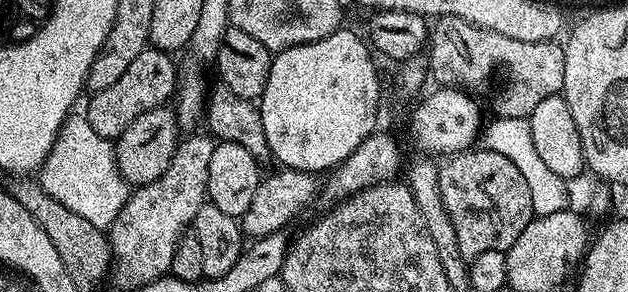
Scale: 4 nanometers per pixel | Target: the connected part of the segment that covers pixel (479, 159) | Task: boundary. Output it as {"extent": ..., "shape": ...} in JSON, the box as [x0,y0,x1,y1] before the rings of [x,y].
{"extent":[439,150,535,262],"shape":[[[466,150],[444,159],[439,169],[439,189],[441,202],[447,207],[457,234],[457,244],[468,262],[476,260],[485,250],[506,252],[535,216],[533,198],[529,198],[529,185],[521,170],[496,152]]]}

